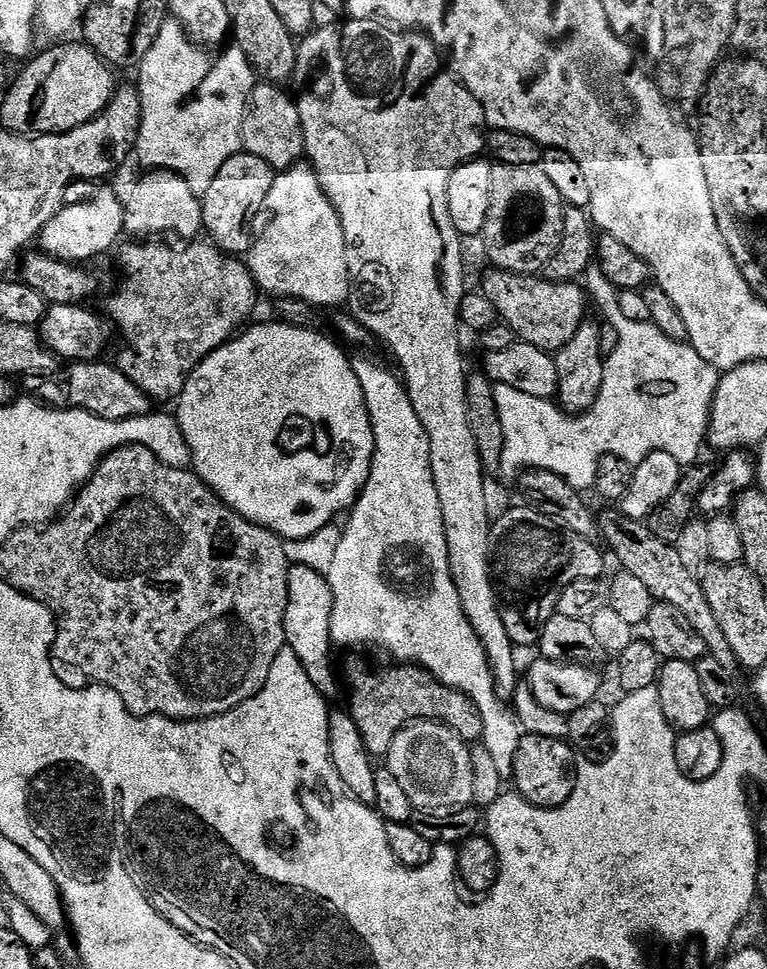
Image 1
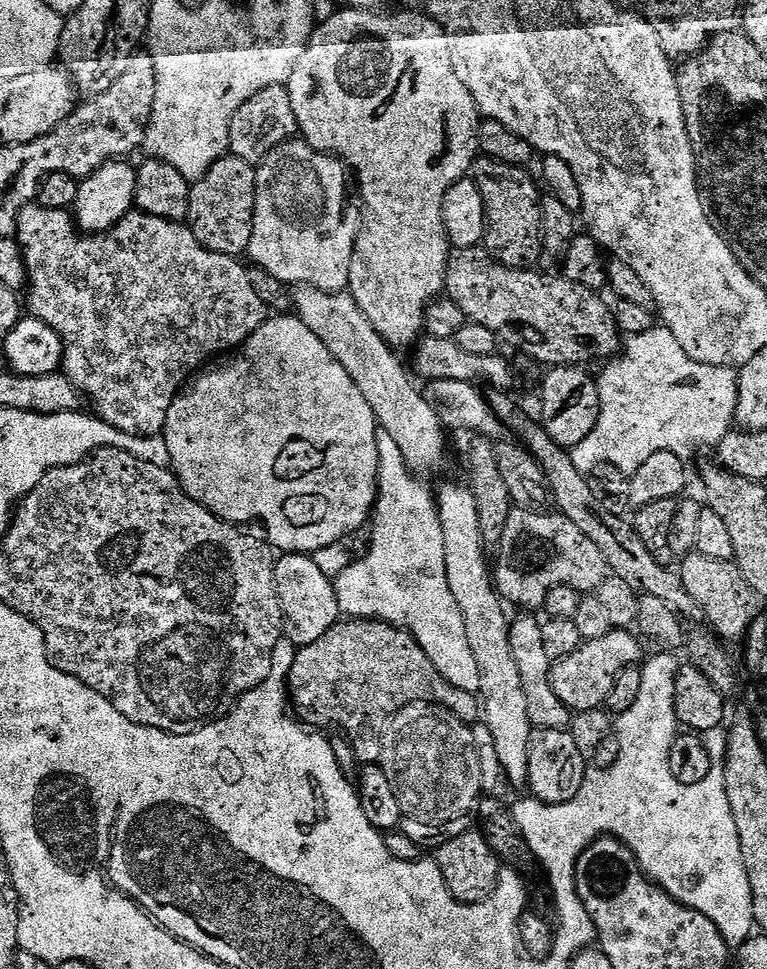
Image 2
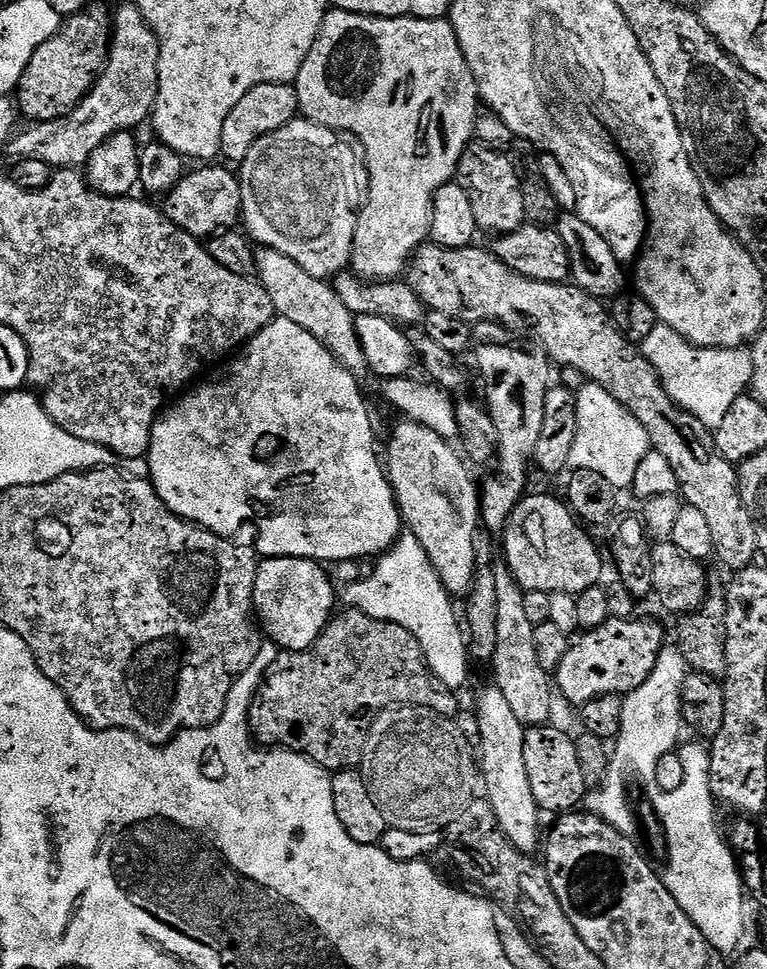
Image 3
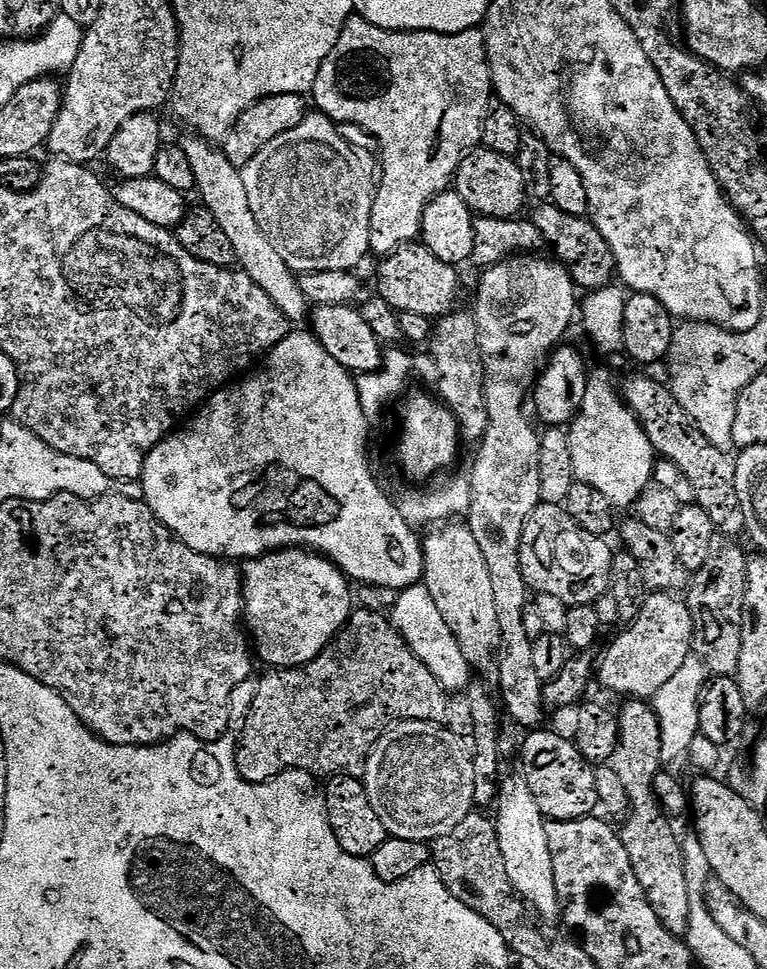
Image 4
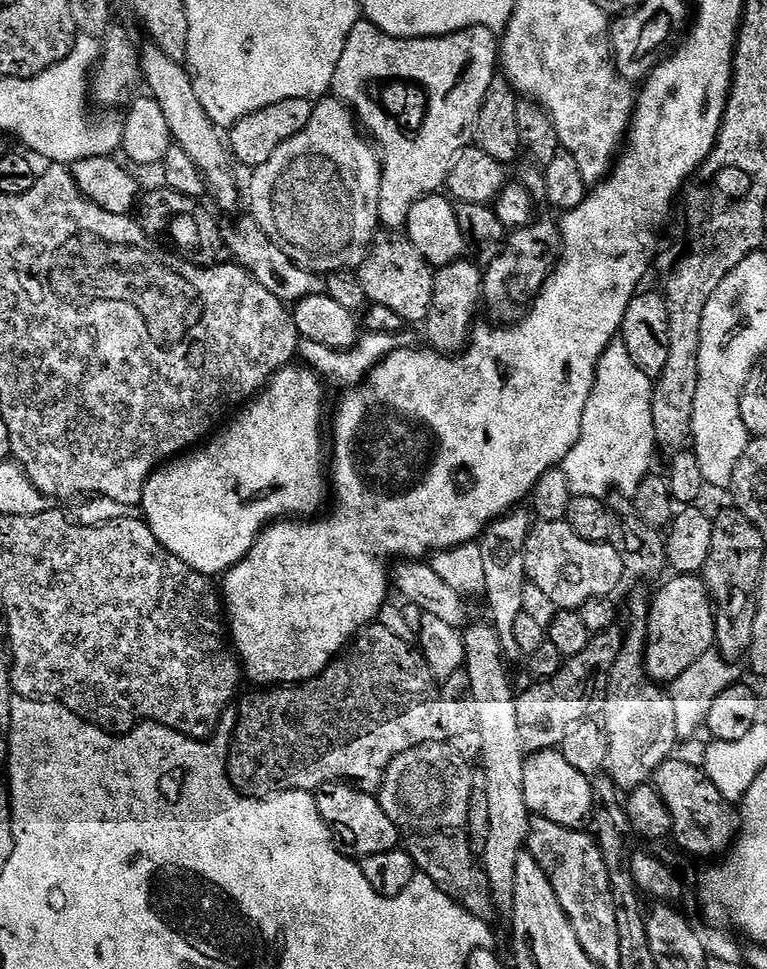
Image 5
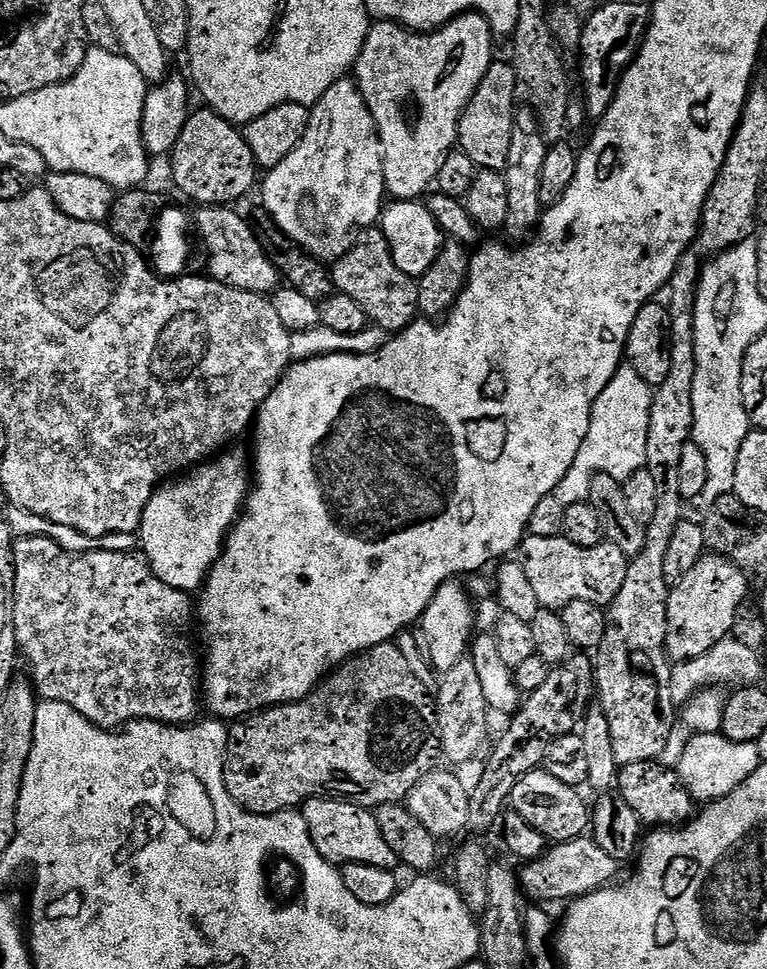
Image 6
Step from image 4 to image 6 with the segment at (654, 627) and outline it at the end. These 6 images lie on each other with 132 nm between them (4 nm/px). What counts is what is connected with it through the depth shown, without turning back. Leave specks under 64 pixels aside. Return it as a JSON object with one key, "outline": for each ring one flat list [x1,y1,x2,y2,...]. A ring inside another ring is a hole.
{"outline":[[705,554,668,594,668,658,673,662,698,658,730,636,736,615,748,596,749,573,724,556]]}

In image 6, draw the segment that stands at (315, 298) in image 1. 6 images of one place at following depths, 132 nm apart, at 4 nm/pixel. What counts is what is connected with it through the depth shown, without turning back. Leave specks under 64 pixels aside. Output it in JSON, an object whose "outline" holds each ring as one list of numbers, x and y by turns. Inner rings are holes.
{"outline":[[345,78,334,82,334,86,330,86,330,90,326,90,326,94,322,94,322,98,317,104,311,105,312,121,306,130,306,134,302,138,302,142,298,142,298,146,290,154,290,158,286,158,282,162,278,162,278,166,267,169,265,178,262,180,262,188,264,184,264,206,263,211,267,213,275,221,277,229,281,233,288,235,294,243,303,250,309,257,315,257,321,262,335,262,340,257,345,256,351,250,354,243,354,234,361,230,367,230,379,221,382,215,382,209,386,204,386,189,384,187,384,151,382,150,382,142,380,135,376,129,374,118,370,114,370,110,366,106,366,102,360,93,360,87,356,85,355,79]]}

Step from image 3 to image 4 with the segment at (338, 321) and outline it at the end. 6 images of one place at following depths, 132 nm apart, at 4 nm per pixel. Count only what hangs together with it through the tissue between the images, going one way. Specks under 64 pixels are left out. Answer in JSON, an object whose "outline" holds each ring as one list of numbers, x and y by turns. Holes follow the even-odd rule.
{"outline":[[198,134,191,135,181,139,180,145,195,176,197,193,200,192,206,211,216,219,218,226,230,238,239,267,247,272,254,282,258,282,258,286,262,286,266,294,270,294,274,304,288,316,289,321,296,322,304,315,305,319,310,312,310,301,300,288,297,273,288,267,287,259,279,248,272,244,270,238,260,229,260,223,246,194,243,171,235,168,230,158,226,158,226,154,211,141]]}

